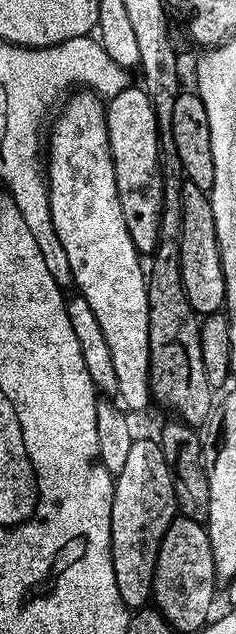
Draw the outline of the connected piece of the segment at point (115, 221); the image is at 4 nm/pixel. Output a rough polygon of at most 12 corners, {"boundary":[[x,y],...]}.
{"boundary":[[105,101],[46,140],[54,234],[110,346],[125,409],[152,400],[146,268],[122,218]]}

